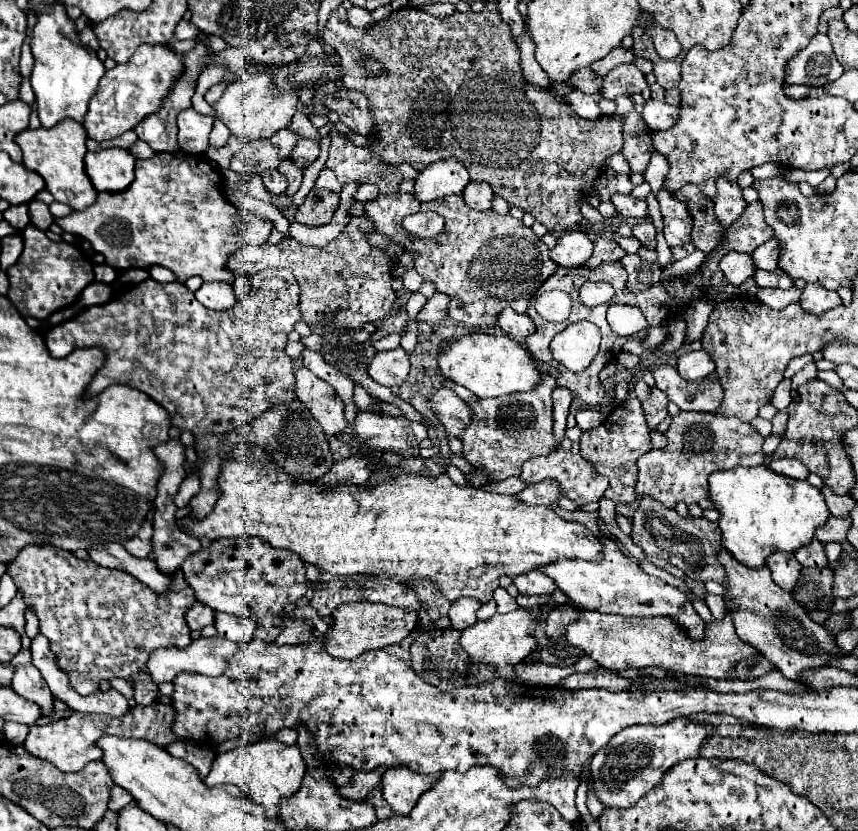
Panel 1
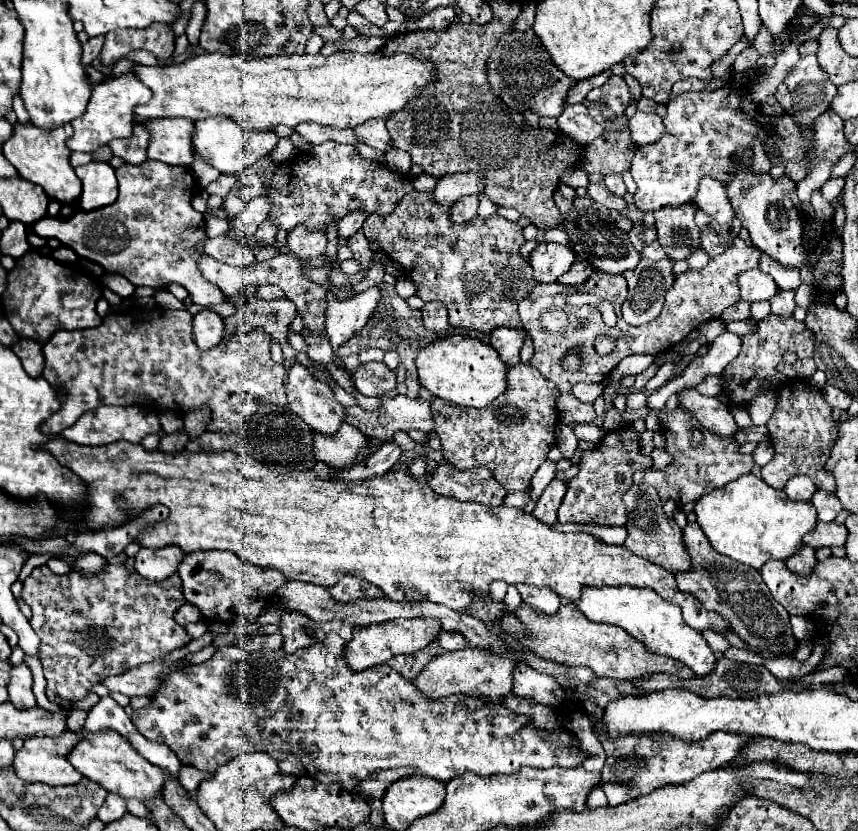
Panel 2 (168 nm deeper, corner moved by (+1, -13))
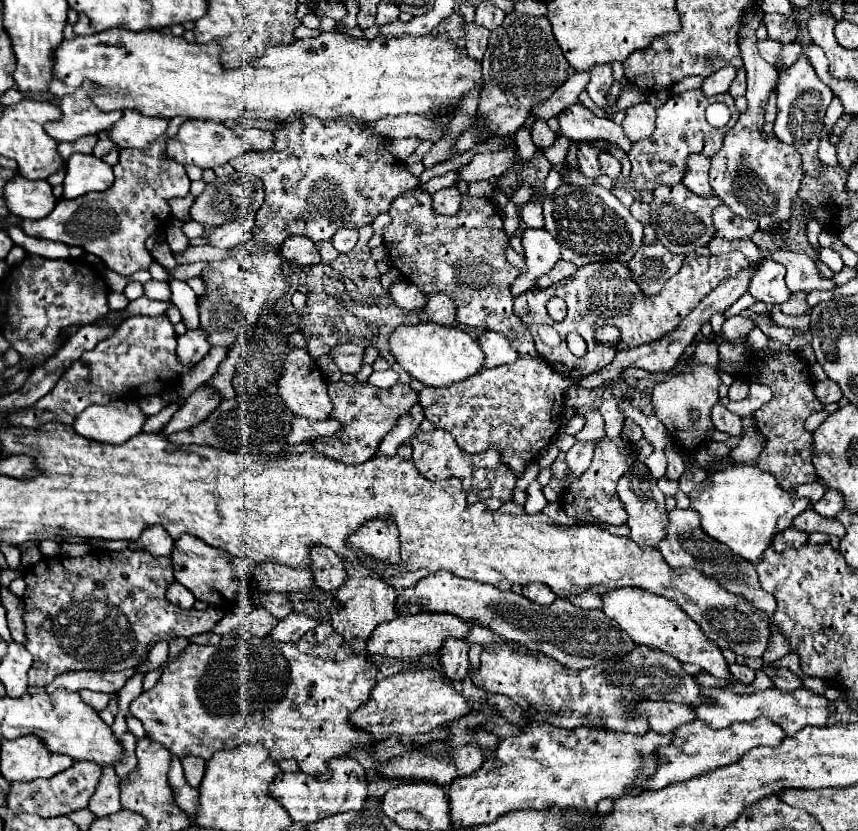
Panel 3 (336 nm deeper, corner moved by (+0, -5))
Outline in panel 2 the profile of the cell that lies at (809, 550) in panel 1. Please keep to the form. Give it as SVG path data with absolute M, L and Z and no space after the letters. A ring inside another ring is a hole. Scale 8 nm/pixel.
M802 545L800 551L786 561L786 567L798 575L812 575L812 567L816 561L816 551L808 545Z

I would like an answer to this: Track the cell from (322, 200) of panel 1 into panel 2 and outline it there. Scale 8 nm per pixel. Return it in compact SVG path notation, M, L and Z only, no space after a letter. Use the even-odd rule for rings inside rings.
M294 227L288 233L288 249L298 259L314 259L326 251L326 233L308 231L306 227Z

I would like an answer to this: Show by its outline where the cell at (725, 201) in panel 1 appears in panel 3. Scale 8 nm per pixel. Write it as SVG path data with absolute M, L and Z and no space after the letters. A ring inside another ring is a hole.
M689 155L687 159L687 169L685 169L685 179L681 181L687 189L691 189L697 195L713 195L713 189L709 185L709 157L705 155Z

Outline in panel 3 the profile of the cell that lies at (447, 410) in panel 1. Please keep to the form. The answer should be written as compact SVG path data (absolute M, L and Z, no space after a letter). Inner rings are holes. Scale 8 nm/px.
M337 381L329 383L329 397L333 403L331 419L339 419L341 431L337 431L337 435L331 437L313 439L311 445L315 451L345 465L357 465L371 459L377 453L377 447L385 433L389 433L395 427L399 415L403 415L407 409L411 409L413 403L417 403L417 393L409 385L403 387L403 383L397 383L389 389L377 389L367 381L357 381L353 385Z

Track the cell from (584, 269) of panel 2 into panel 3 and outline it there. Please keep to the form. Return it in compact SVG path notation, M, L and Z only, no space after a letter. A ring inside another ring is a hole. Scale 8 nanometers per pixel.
M561 259L561 261L557 261L557 267L553 267L553 271L549 271L549 273L541 275L541 279L537 279L535 289L547 289L549 285L553 285L565 277L571 277L575 271L577 271L577 267L573 263Z

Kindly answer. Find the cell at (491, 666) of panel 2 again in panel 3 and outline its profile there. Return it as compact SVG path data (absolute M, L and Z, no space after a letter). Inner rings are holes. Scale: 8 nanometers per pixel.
M433 669L401 671L399 675L379 681L369 699L349 715L349 723L359 731L367 731L373 741L387 739L389 735L417 735L437 729L441 723L459 719L471 711L463 693L457 691L457 685L447 681L441 673Z

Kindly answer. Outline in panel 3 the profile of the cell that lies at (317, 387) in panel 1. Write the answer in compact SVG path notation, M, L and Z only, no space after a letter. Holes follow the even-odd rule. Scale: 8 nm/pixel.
M293 349L285 361L283 361L283 371L277 379L277 387L279 387L279 395L283 397L285 405L301 417L307 419L329 419L329 411L333 409L331 399L327 395L327 381L321 375L319 367L311 367L311 363L315 363L309 353L305 353L305 349Z

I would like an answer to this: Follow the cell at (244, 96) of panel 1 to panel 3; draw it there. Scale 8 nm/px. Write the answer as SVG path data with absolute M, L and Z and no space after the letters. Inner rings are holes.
M193 119L193 121L185 121L179 127L177 135L167 139L165 155L167 155L167 159L171 159L175 163L181 163L181 165L197 165L201 169L213 169L217 165L223 165L223 163L243 155L245 151L249 151L247 141L243 141L227 125L213 123L213 121L203 121L203 119Z

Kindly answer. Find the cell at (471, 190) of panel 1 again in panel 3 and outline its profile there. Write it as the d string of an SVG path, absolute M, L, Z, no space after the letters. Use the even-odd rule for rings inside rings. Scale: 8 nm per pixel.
M445 187L433 195L433 211L437 215L455 215L461 205L461 193L457 187Z

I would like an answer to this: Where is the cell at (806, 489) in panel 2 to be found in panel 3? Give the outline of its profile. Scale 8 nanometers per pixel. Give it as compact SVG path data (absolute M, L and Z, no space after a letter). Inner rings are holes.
M815 481L815 483L805 483L805 485L795 487L795 493L797 493L799 497L809 499L811 503L817 503L817 501L825 495L825 487L823 487L819 481Z

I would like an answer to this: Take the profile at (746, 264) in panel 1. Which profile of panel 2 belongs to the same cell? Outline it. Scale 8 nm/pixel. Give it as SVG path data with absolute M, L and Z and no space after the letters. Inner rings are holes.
M760 269L744 271L744 275L740 275L738 279L738 287L740 287L740 299L748 303L766 301L778 291L776 283L768 275L764 275Z

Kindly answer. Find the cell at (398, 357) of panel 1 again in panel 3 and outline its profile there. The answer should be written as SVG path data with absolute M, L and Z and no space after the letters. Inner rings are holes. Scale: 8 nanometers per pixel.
M345 343L341 347L333 347L333 351L329 351L329 355L333 357L333 363L343 373L357 373L361 369L363 347L355 347L353 343Z

